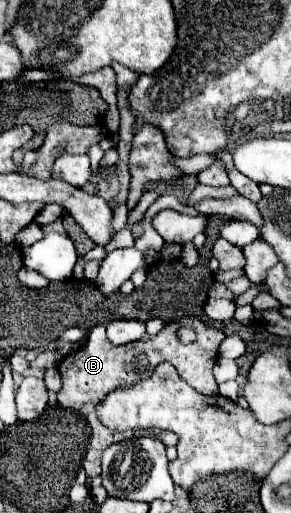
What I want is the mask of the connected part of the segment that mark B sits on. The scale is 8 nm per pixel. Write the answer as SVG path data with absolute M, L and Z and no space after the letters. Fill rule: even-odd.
M183 318L179 322L171 322L167 324L157 336L145 336L143 340L125 344L125 346L115 346L109 344L107 336L105 336L105 324L97 324L95 328L91 328L87 342L73 352L71 356L65 356L59 364L59 372L63 378L63 388L57 394L57 402L61 408L71 408L75 412L79 412L81 416L85 416L87 424L91 426L91 436L89 436L89 444L87 444L87 452L85 452L85 460L83 460L83 470L89 478L99 476L101 474L101 454L107 446L111 446L113 442L121 442L125 438L129 438L129 434L121 434L121 432L113 432L109 428L105 428L105 424L101 424L101 420L97 420L97 412L95 406L113 390L117 390L119 386L129 386L129 384L139 384L141 380L147 380L151 376L151 372L155 370L155 366L163 360L195 360L195 372L201 372L201 394L211 396L217 394L217 382L211 374L211 368L217 360L217 352L221 342L225 340L225 334L217 328L205 326L203 322L199 322L197 318ZM179 326L191 326L197 334L197 340L191 344L183 344L177 336Z

